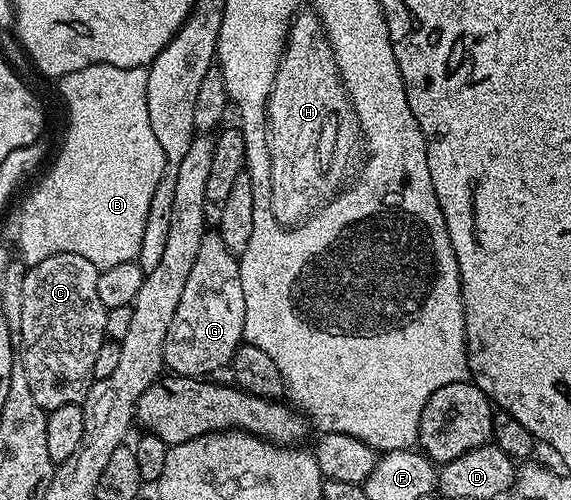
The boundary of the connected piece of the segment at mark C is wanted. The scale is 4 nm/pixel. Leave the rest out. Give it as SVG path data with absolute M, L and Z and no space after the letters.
M54 254L45 260L41 260L35 266L30 267L23 275L23 291L21 292L21 324L17 331L18 337L23 337L23 346L21 342L21 365L25 368L25 376L29 380L29 392L33 392L33 397L37 399L37 404L48 412L61 408L65 404L79 404L87 397L87 392L91 388L93 381L93 360L97 360L97 352L105 340L103 334L107 330L107 318L109 312L101 304L101 298L97 296L97 276L100 269L94 266L85 256L76 254Z

